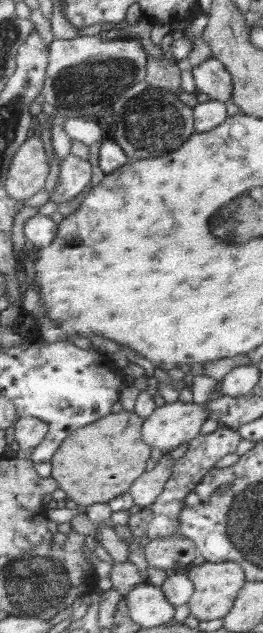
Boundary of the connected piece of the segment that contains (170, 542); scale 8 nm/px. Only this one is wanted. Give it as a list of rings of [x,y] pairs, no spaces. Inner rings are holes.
[[[181,534],[152,539],[144,548],[149,565],[168,574],[191,565],[198,553],[195,542]]]

